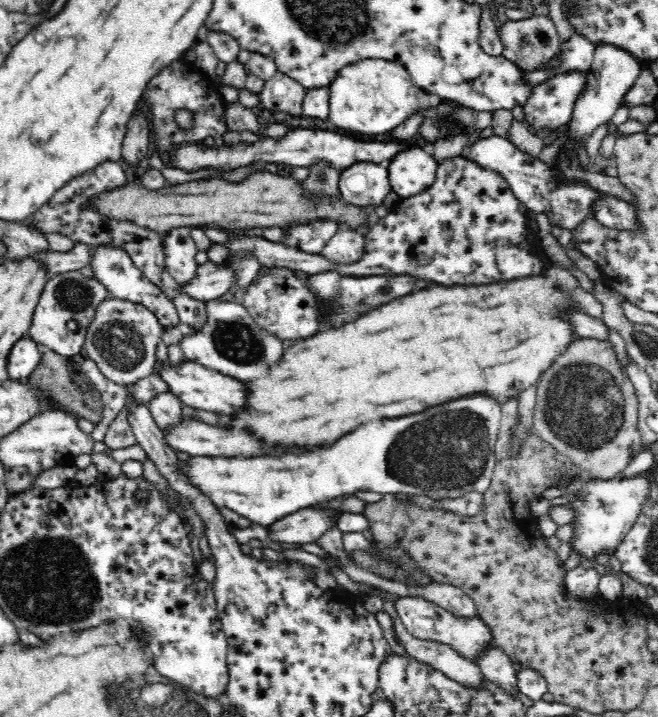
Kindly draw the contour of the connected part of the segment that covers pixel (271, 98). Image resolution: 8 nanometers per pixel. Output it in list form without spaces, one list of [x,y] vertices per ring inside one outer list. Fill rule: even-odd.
[[[285,72],[277,73],[266,80],[263,90],[258,95],[259,102],[271,111],[287,112],[294,116],[302,116],[303,98],[307,88]]]

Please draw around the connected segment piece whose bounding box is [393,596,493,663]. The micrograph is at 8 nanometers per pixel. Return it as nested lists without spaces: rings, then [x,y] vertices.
[[[396,596],[395,603],[396,614],[400,617],[406,630],[412,636],[423,639],[448,644],[470,662],[475,662],[475,654],[481,651],[486,645],[493,643],[489,628],[479,617],[466,620],[465,618],[456,618],[447,610],[428,602],[423,598],[415,596]]]

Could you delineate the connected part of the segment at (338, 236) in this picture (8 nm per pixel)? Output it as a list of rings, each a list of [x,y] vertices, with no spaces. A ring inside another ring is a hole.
[[[338,228],[321,251],[328,261],[342,263],[358,262],[364,256],[365,236],[354,230]]]

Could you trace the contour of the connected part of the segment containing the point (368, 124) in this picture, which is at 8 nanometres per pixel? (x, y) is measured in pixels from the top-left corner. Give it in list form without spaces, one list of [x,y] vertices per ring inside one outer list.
[[[365,58],[360,62],[348,63],[336,73],[336,78],[333,78],[329,86],[330,122],[334,122],[338,128],[346,128],[362,134],[390,133],[390,130],[406,122],[406,118],[410,118],[420,108],[419,103],[416,102],[418,90],[402,63],[383,58]]]

